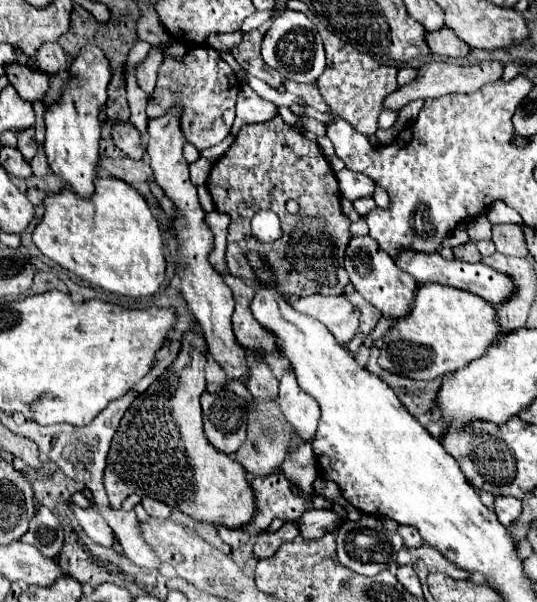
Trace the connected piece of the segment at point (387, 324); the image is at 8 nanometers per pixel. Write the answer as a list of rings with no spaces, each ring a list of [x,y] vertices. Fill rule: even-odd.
[[[381,318],[372,333],[364,340],[364,345],[371,348],[374,341],[384,337],[387,331],[392,327],[393,323],[394,321],[390,318]]]

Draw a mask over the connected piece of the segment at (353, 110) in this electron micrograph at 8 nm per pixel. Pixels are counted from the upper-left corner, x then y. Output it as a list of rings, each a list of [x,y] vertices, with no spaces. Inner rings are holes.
[[[323,17],[318,32],[322,35],[326,59],[328,59],[324,73],[316,79],[322,99],[328,103],[330,111],[336,117],[344,117],[356,131],[364,135],[374,135],[378,129],[378,115],[382,111],[382,103],[386,95],[398,89],[398,81],[396,81],[398,69],[394,65],[378,63],[370,53],[362,53],[354,45],[348,45],[345,39],[341,39],[339,33],[329,25],[323,25]]]

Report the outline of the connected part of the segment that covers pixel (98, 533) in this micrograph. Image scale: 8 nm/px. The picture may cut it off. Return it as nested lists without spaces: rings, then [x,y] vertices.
[[[72,505],[74,515],[78,517],[82,529],[98,543],[104,547],[112,547],[116,543],[116,535],[110,529],[110,525],[106,523],[106,519],[96,511],[96,509],[80,509],[76,505]]]

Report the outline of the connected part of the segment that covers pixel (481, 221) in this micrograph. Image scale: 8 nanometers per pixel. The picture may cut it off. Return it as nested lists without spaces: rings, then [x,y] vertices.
[[[486,215],[472,219],[468,223],[470,241],[490,240],[492,236],[492,224]]]

